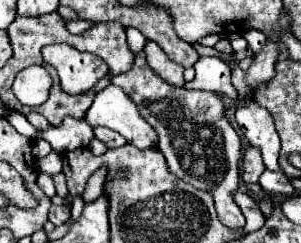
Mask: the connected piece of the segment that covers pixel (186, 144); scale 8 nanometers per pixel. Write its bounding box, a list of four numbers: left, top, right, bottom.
[114,52,244,226]

